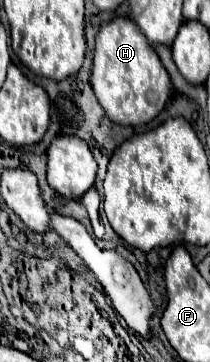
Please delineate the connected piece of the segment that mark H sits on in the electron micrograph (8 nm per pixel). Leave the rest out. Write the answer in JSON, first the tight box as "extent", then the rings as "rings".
{"extent":[91,17,173,125],"rings":[[[115,17],[101,25],[95,37],[91,87],[105,115],[119,125],[149,123],[159,115],[173,91],[171,79],[155,49],[145,41],[139,27],[129,17]]]}

